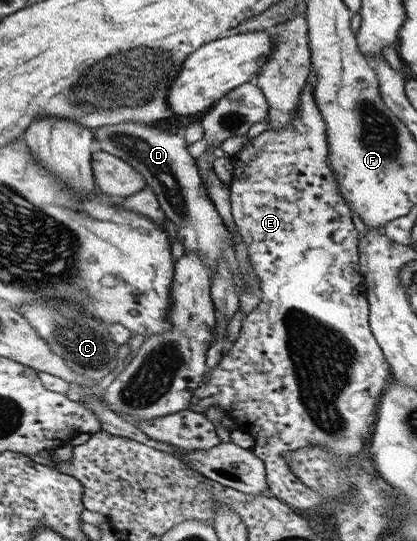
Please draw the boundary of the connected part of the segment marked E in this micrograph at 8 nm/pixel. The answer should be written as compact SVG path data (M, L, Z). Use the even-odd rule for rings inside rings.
M311 69L305 83L305 86L300 92L300 99L295 109L293 118L284 126L278 129L268 129L264 133L260 133L257 137L247 139L245 144L241 147L241 151L230 157L232 168L232 179L229 183L229 200L231 203L231 218L235 223L237 232L240 234L241 241L244 243L249 257L249 264L254 268L255 274L260 278L260 302L251 310L244 320L241 321L241 328L239 330L238 338L236 338L229 351L220 358L220 361L213 369L205 371L200 380L199 388L196 388L190 402L188 402L187 409L195 411L204 416L204 412L210 406L216 406L223 409L226 416L232 419L236 429L248 433L253 437L254 445L250 448L251 452L262 460L263 468L265 469L265 480L267 484L267 494L293 510L303 509L318 509L326 503L334 502L330 497L322 497L316 491L310 491L309 487L304 485L291 472L285 457L284 452L297 451L307 445L319 445L319 447L326 447L332 456L335 456L333 461L337 465L345 465L359 451L361 446L368 444L369 438L373 428L373 423L376 420L376 411L378 396L382 394L382 388L392 380L389 366L382 356L381 349L378 347L375 337L370 331L368 323L368 302L363 291L363 277L359 271L358 263L358 240L359 235L352 225L350 220L351 212L349 206L338 193L337 183L334 174L330 170L328 164L327 147L325 127L322 121L322 116L317 111L314 105L313 97L311 97L311 87L313 84L313 73Z

